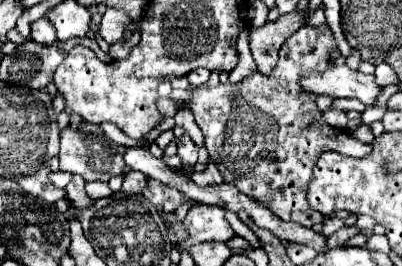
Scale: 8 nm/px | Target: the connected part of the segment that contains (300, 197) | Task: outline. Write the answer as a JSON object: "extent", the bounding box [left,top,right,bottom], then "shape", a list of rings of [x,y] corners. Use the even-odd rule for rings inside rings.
{"extent":[178,24,372,228],"shape":[[[326,24],[316,26],[316,28],[302,26],[284,44],[286,44],[286,48],[280,50],[280,62],[272,70],[270,76],[256,72],[238,84],[228,82],[228,84],[218,84],[214,88],[202,86],[190,94],[188,104],[178,102],[178,108],[188,108],[194,114],[194,120],[204,134],[204,142],[210,152],[210,158],[216,162],[218,170],[222,172],[222,176],[228,184],[234,184],[240,192],[256,198],[260,204],[270,208],[282,220],[292,220],[306,228],[312,228],[316,222],[324,220],[324,216],[320,212],[312,210],[306,200],[308,180],[312,178],[312,168],[318,162],[320,154],[334,150],[334,152],[342,152],[346,156],[360,158],[360,156],[368,156],[372,152],[372,144],[364,144],[364,142],[356,140],[348,130],[336,130],[336,128],[328,126],[322,120],[322,112],[316,106],[316,94],[308,94],[300,86],[300,72],[304,72],[304,70],[324,72],[328,68],[328,54],[332,48],[336,48],[330,28]]]}

